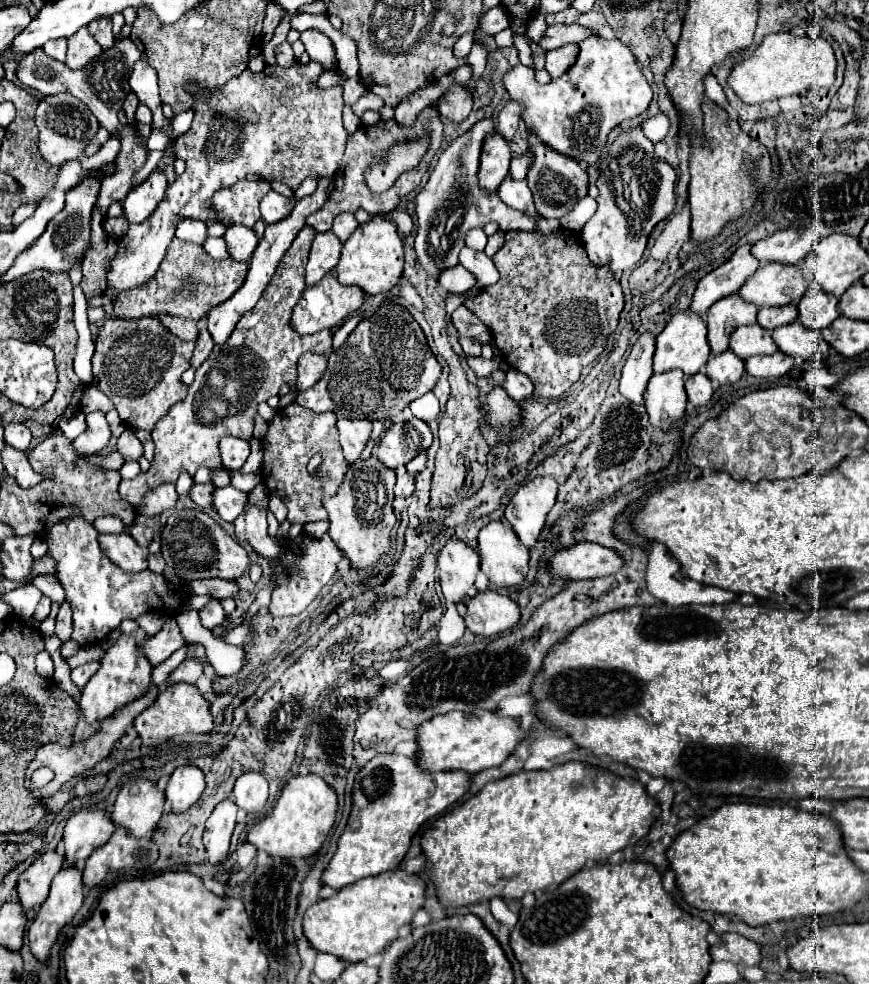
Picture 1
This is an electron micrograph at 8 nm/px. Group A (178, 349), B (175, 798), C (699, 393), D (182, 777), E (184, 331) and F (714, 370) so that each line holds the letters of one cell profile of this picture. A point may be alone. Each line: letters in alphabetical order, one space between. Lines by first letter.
A
B D
C
E
F

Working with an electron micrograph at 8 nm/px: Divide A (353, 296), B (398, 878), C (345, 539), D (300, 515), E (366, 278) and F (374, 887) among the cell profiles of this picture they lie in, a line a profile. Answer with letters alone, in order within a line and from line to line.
A
B F
C
D
E

